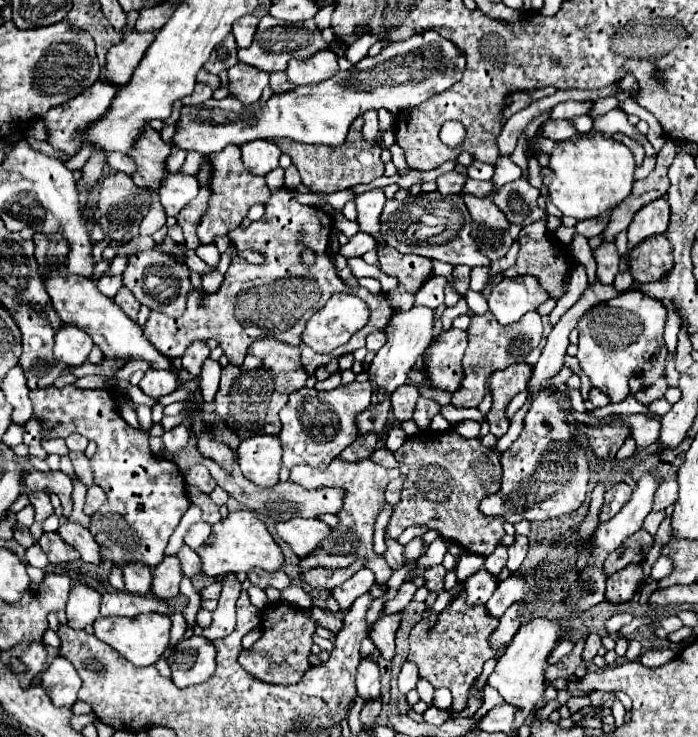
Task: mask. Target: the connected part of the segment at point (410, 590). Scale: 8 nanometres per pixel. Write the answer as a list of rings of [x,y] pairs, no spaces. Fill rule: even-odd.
[[[416,575],[412,581],[406,581],[406,583],[398,589],[396,597],[384,603],[380,615],[388,615],[388,613],[398,613],[398,611],[402,611],[402,609],[412,601],[416,589],[422,587],[422,585],[424,585],[424,577],[422,577],[422,575]]]

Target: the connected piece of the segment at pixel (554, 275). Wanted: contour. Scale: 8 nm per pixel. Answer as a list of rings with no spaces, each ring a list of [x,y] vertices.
[[[536,221],[534,225],[526,225],[520,231],[520,251],[516,263],[504,271],[504,277],[516,277],[516,275],[532,275],[538,279],[538,283],[544,287],[544,291],[552,297],[558,299],[564,295],[564,281],[570,273],[570,253],[566,245],[560,241],[554,243],[552,235],[548,235],[546,221]]]

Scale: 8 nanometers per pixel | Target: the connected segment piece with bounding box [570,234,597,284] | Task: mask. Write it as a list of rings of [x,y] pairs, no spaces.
[[[577,234],[574,236],[570,247],[575,260],[585,266],[588,282],[592,284],[597,277],[597,265],[588,242],[586,237]]]

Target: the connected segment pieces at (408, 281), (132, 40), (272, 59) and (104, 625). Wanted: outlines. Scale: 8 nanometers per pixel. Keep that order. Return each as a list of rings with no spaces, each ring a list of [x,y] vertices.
[[[390,245],[384,249],[378,247],[378,267],[386,275],[398,277],[400,285],[410,293],[416,293],[432,273],[430,259],[420,255],[402,255],[394,251]]]
[[[132,31],[128,35],[124,35],[124,39],[120,43],[116,43],[108,49],[106,71],[104,71],[104,75],[100,75],[100,79],[118,89],[128,85],[136,65],[142,61],[142,57],[152,41],[154,41],[154,33]]]
[[[264,15],[258,23],[254,41],[248,49],[240,49],[240,61],[262,69],[266,73],[272,71],[286,71],[288,61],[290,59],[298,59],[298,61],[308,61],[310,57],[314,57],[314,53],[328,49],[328,43],[322,37],[322,31],[316,27],[314,19],[308,21],[300,21],[300,23],[288,23],[288,21],[280,21],[276,17]]]
[[[148,613],[148,615],[138,615],[138,617],[100,617],[94,621],[94,635],[110,645],[114,651],[118,651],[124,659],[128,659],[132,665],[146,667],[154,665],[160,655],[168,649],[170,643],[170,627],[172,621],[168,615],[158,615],[158,613]]]

